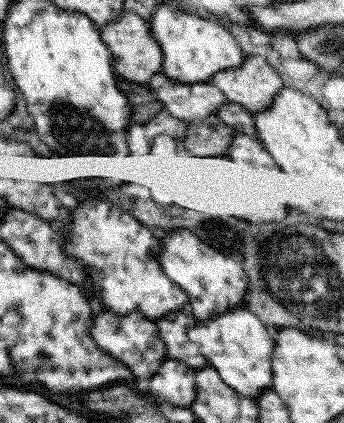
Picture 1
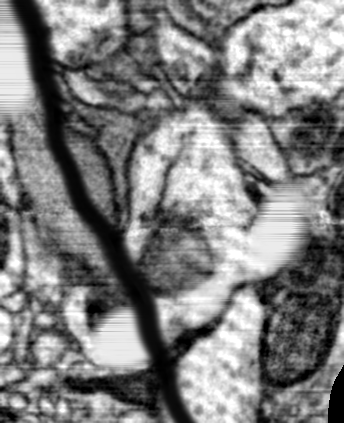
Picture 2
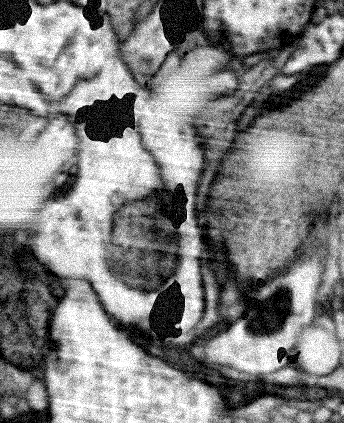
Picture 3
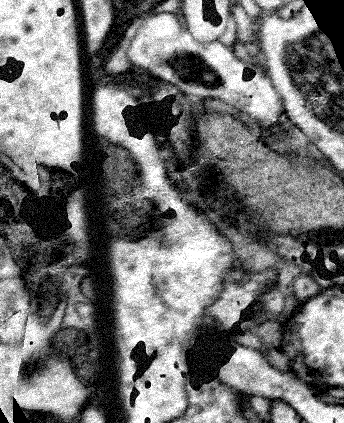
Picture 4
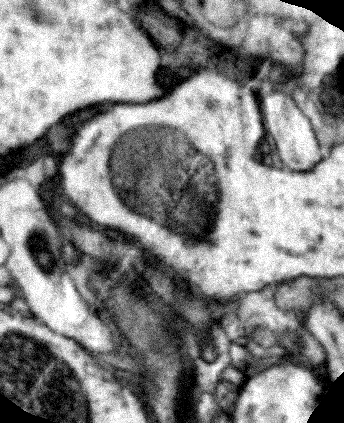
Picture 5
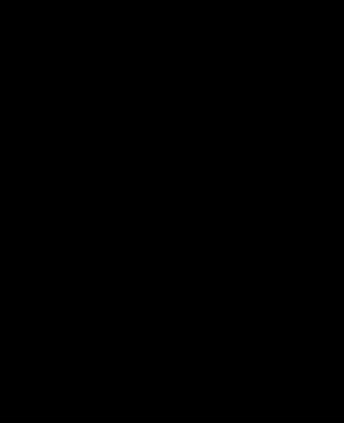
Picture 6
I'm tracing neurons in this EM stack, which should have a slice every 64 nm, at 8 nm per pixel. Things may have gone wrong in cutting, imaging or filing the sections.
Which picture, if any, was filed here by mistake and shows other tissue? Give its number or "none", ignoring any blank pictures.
1

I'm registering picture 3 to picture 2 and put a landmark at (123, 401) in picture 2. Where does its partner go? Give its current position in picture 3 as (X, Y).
(244, 408)

